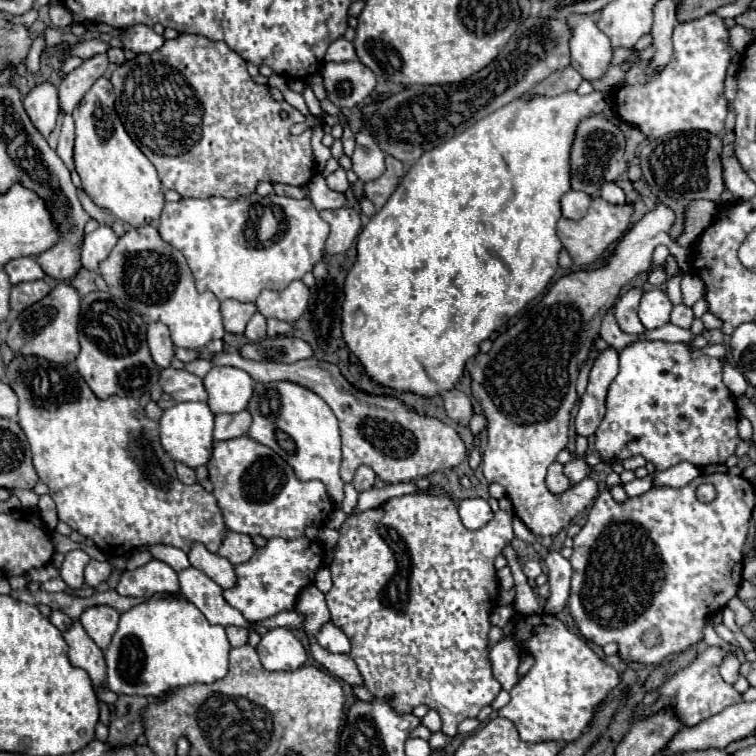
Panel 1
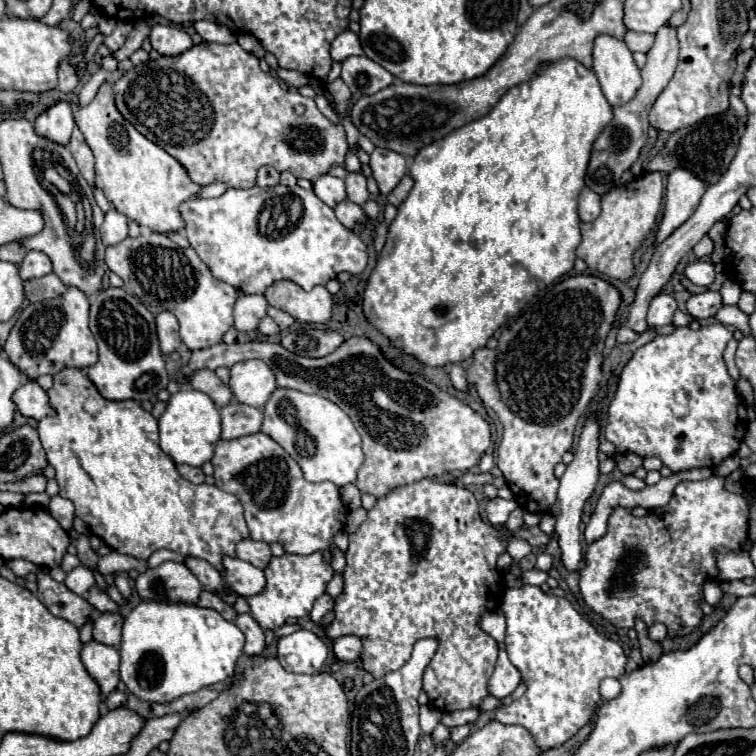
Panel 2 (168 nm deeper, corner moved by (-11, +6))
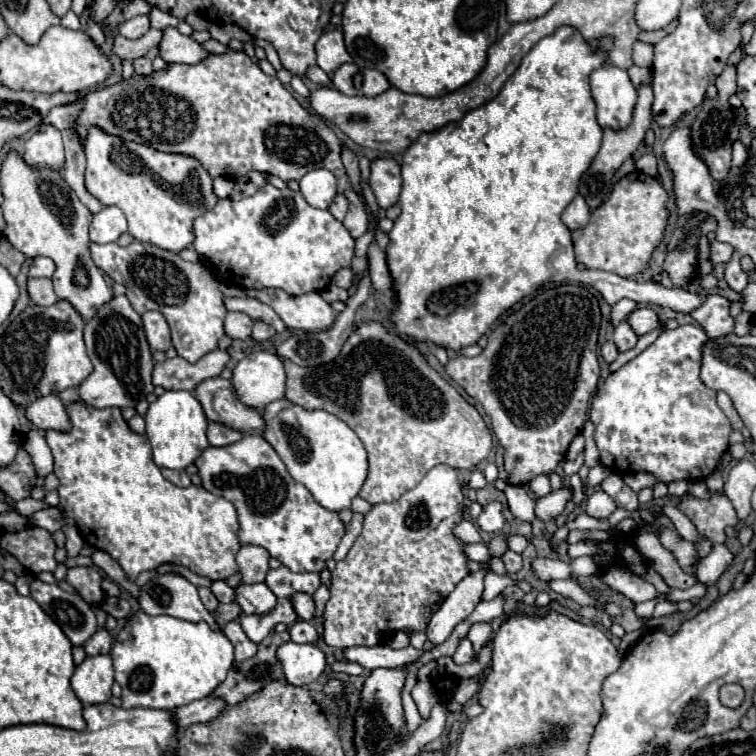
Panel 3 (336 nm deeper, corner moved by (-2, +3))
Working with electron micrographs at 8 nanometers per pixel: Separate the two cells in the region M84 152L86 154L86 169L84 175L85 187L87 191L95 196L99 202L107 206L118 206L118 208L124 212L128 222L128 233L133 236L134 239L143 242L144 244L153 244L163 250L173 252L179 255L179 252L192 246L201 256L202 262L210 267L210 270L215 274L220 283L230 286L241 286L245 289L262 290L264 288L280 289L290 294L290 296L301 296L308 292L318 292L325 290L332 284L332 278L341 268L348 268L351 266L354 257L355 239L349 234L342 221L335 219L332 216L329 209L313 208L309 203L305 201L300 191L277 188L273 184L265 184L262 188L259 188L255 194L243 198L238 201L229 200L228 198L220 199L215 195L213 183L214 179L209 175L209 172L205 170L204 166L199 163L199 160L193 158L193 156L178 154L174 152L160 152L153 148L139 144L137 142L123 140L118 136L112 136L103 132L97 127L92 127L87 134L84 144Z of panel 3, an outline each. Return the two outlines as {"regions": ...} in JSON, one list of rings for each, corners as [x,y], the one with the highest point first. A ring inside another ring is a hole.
{"regions":[[[[97,127],[90,128],[83,147],[86,154],[84,182],[87,191],[101,204],[118,206],[124,212],[128,222],[128,233],[134,239],[177,255],[188,246],[192,246],[195,240],[195,219],[211,210],[220,199],[214,192],[214,179],[199,160],[174,152],[160,152],[145,144],[106,134]]],[[[265,184],[255,194],[238,201],[228,198],[219,202],[194,221],[195,240],[192,247],[210,267],[220,283],[241,286],[245,289],[280,289],[290,296],[325,290],[341,268],[351,266],[354,257],[355,239],[342,221],[335,219],[329,209],[313,208],[305,201],[300,191],[277,188]]]]}

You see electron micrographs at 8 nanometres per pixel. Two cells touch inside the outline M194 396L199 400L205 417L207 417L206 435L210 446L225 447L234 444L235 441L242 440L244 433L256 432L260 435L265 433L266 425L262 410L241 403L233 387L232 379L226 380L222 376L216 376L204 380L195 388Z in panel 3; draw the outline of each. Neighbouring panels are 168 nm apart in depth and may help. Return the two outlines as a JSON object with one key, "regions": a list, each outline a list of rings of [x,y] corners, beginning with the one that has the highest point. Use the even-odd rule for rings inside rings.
{"regions":[[[[216,376],[204,380],[195,388],[194,396],[199,400],[208,423],[215,421],[242,433],[265,433],[262,410],[241,403],[232,379]]],[[[215,421],[208,423],[207,441],[210,446],[225,447],[234,444],[235,441],[242,440],[244,433],[230,428],[228,425],[216,424]]]]}

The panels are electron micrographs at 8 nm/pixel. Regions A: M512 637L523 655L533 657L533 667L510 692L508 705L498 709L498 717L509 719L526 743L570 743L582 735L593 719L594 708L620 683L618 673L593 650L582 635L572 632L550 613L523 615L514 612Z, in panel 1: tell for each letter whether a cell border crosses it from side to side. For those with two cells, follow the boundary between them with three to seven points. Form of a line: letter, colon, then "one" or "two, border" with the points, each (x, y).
A: one

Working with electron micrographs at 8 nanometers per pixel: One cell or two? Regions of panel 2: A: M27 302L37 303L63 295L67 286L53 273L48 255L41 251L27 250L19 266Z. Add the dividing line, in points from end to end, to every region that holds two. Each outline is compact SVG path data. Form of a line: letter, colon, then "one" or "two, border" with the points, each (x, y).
A: two, border (52, 272), (37, 277), (23, 280)

